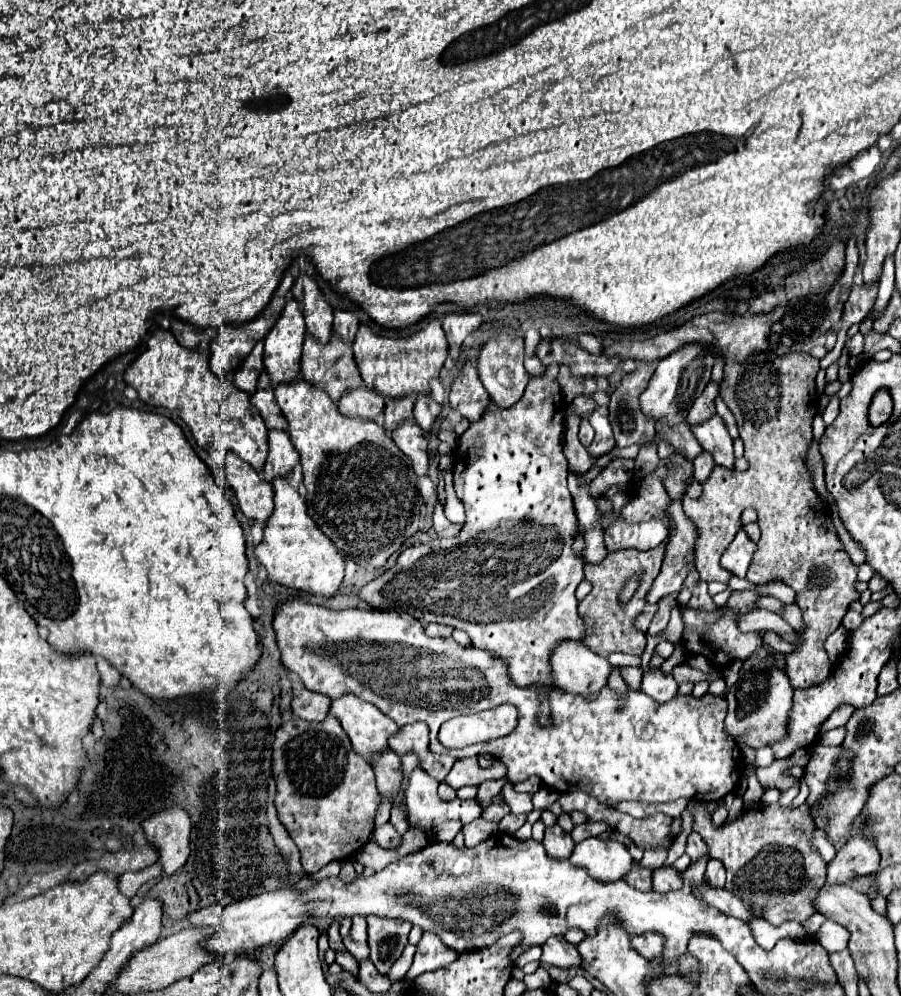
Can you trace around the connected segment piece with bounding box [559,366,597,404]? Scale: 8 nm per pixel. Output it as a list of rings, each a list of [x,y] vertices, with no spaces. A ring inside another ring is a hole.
[[[567,366],[559,368],[559,386],[561,386],[561,392],[563,392],[563,399],[568,404],[577,395],[592,395],[597,389],[595,378],[591,378],[591,380],[589,378],[575,378],[575,376],[571,376]]]

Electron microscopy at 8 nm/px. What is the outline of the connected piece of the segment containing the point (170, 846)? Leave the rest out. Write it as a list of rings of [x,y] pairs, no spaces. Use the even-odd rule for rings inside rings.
[[[177,806],[155,814],[143,822],[147,842],[159,852],[159,862],[165,876],[173,876],[189,858],[189,814]]]

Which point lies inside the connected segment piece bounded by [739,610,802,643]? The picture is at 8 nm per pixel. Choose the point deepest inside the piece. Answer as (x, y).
(760, 619)

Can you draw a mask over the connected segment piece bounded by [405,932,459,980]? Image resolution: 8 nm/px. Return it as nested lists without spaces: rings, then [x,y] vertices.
[[[423,932],[421,942],[417,944],[415,960],[409,968],[409,972],[405,974],[405,978],[413,980],[423,972],[429,972],[429,970],[441,968],[445,964],[451,964],[451,960],[455,960],[455,958],[459,958],[459,952],[455,952],[453,948],[447,948],[439,940],[439,936],[435,936],[433,932]]]

